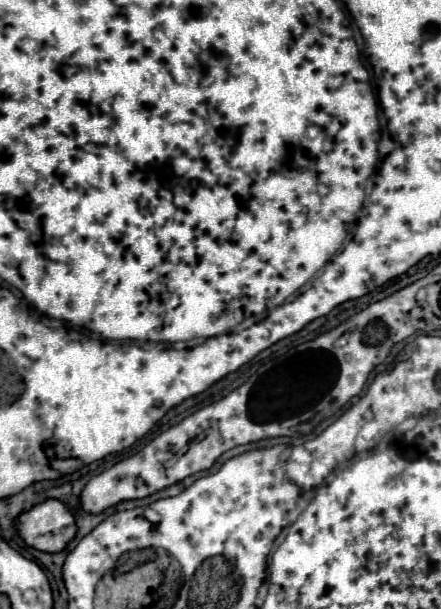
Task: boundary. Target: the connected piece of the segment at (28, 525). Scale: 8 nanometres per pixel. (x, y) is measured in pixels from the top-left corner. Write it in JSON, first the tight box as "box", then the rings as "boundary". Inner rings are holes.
{"box":[18,499,78,553],"boundary":[[[48,499],[18,519],[20,537],[34,549],[60,553],[76,537],[78,525],[62,501]]]}

